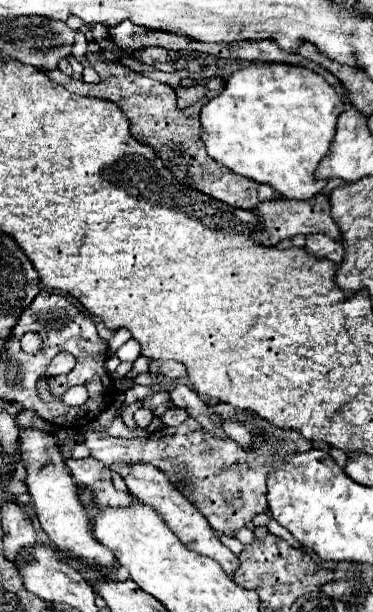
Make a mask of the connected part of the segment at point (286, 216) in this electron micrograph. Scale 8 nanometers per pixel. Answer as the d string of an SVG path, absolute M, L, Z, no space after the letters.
M316 194L310 200L288 200L288 198L278 198L278 200L270 200L270 202L262 202L254 214L262 220L262 230L254 232L254 240L258 240L258 244L266 244L266 246L276 246L280 240L284 238L292 238L298 234L326 234L334 240L342 240L342 234L338 230L338 224L332 220L330 216L330 202L328 196L324 194Z

